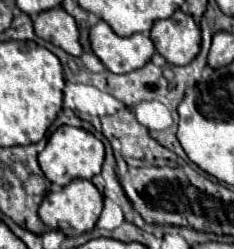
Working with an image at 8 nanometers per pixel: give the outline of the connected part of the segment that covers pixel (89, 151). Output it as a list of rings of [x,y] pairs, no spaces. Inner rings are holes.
[[[62,125],[62,127],[58,127],[50,135],[46,149],[38,155],[38,163],[40,163],[42,171],[44,171],[44,175],[52,183],[56,183],[60,187],[68,185],[70,181],[74,181],[78,177],[80,179],[92,179],[102,169],[102,163],[104,163],[104,143],[98,137],[94,137],[90,131],[86,131],[86,129]]]

